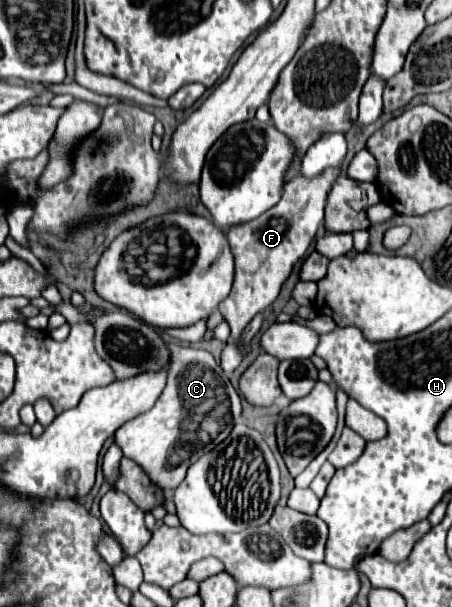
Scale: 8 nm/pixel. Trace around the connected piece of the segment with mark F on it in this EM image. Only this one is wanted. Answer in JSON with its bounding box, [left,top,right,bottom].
[220,169,338,357]

